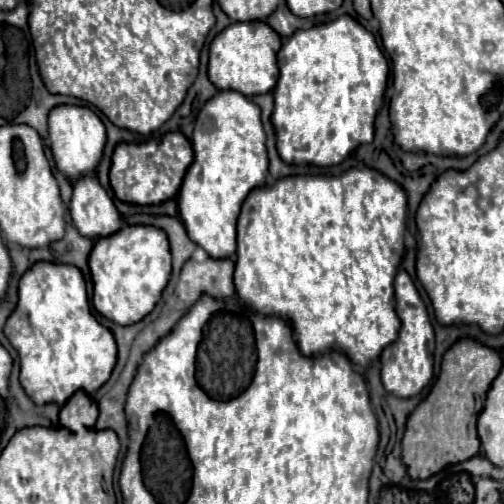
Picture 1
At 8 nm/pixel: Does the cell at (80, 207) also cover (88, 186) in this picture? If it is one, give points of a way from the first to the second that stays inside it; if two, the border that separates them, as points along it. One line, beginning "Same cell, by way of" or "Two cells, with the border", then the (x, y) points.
Same cell, by way of (77, 206)

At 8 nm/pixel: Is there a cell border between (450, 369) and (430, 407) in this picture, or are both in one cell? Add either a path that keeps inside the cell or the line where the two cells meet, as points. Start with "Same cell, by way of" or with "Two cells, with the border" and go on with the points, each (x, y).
Same cell, by way of (442, 390)

